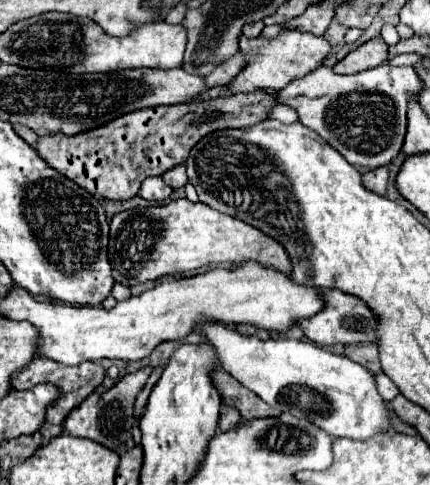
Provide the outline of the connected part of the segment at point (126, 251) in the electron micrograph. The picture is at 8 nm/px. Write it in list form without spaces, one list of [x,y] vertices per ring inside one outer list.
[[[185,198],[115,214],[111,220],[109,254],[113,278],[125,286],[145,284],[167,274],[191,272],[209,264],[241,264],[245,260],[257,260],[263,266],[291,274],[289,254],[277,240],[237,218],[211,210],[211,206],[203,206],[203,202],[189,202]]]

